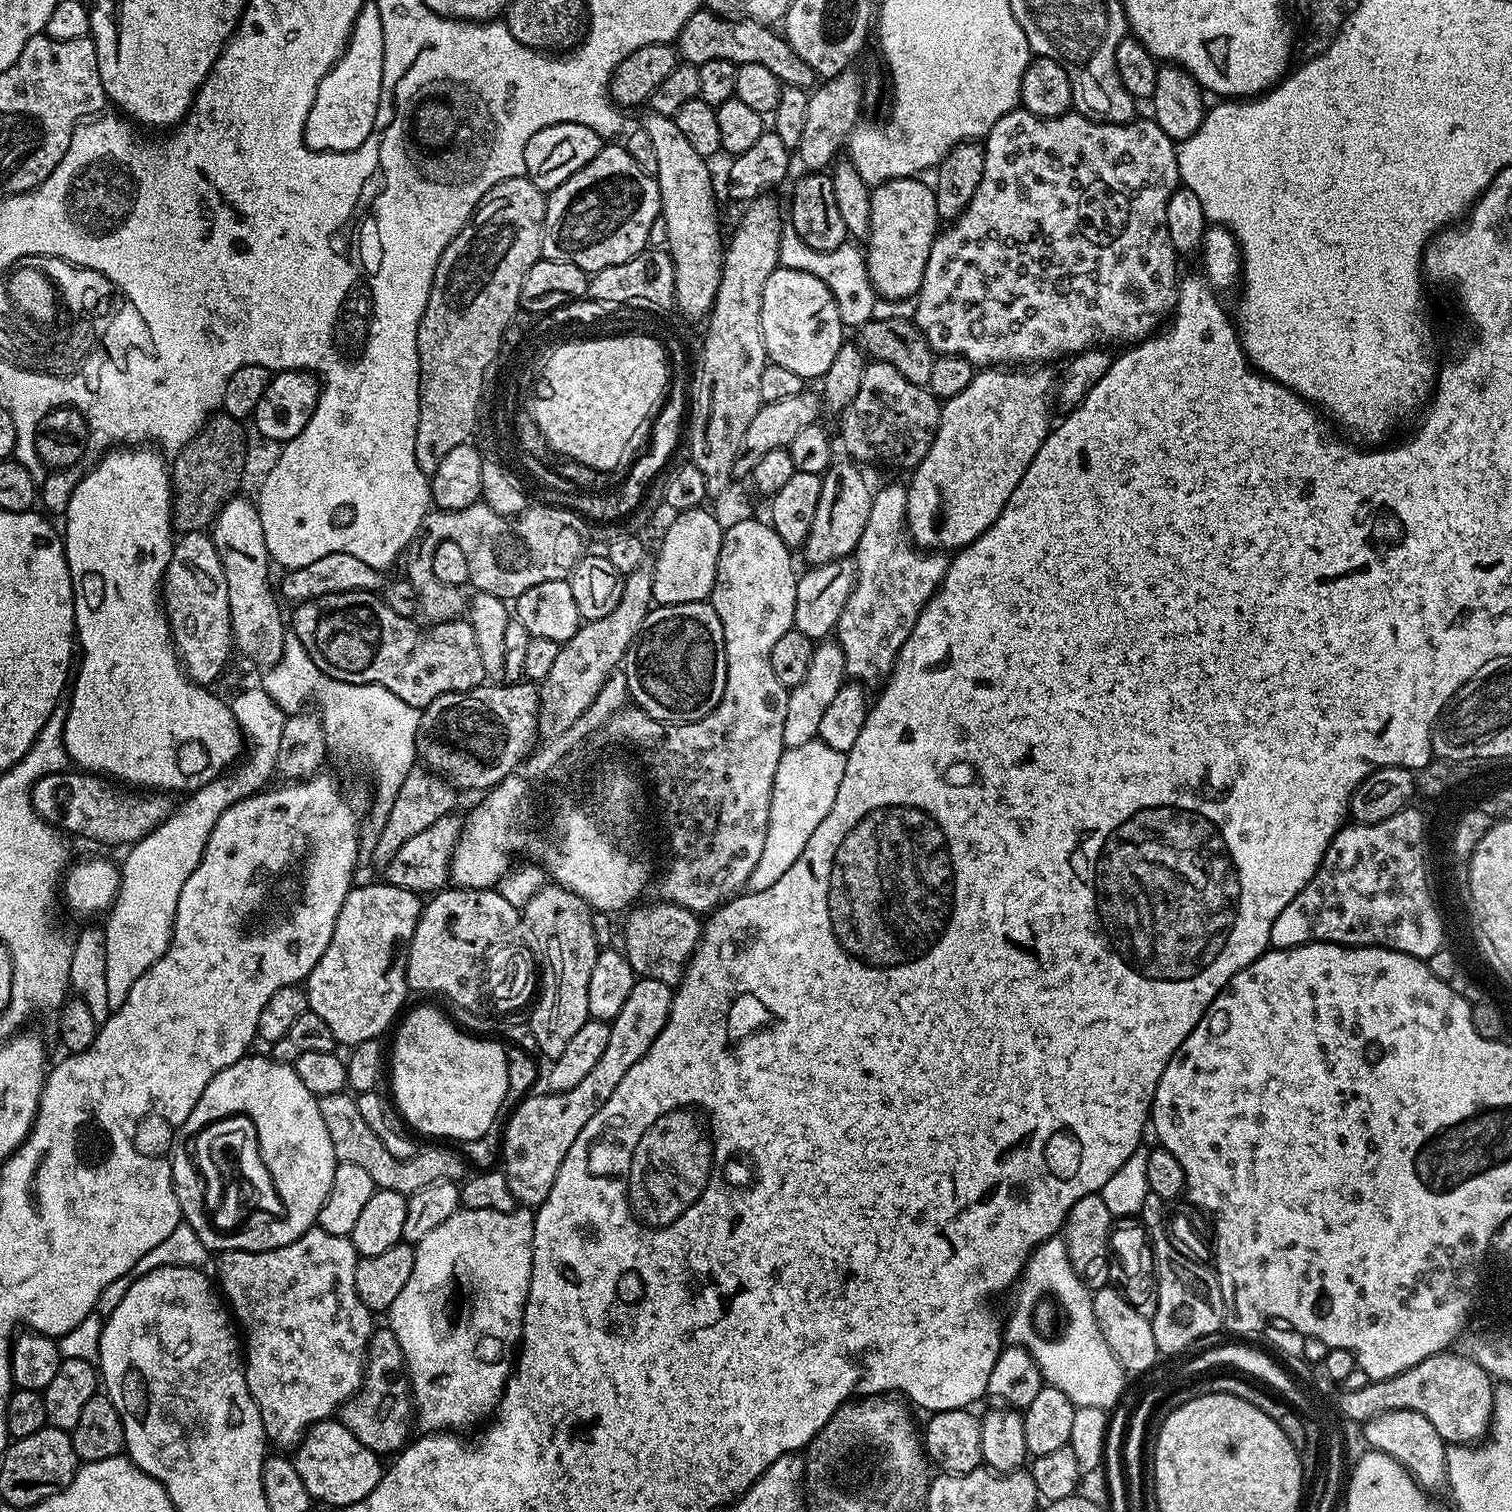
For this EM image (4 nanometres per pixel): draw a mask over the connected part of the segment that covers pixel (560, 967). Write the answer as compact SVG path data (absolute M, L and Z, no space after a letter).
M552 882L541 886L535 894L523 904L522 924L528 927L532 935L530 948L542 969L542 983L535 997L536 1009L530 1012L530 1027L536 1047L541 1057L548 1056L549 1061L558 1058L570 1038L590 1019L588 1015L588 983L594 970L598 947L591 926L593 909L587 902L578 898L570 890L561 888Z

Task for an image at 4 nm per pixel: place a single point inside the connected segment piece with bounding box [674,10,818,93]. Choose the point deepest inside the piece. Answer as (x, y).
(706, 37)

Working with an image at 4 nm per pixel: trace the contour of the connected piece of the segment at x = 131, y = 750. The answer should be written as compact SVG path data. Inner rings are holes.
M136 446L131 450L109 450L99 457L100 460L88 473L77 479L76 486L70 496L70 502L62 514L64 528L64 557L72 579L72 601L76 615L76 635L78 641L78 667L70 684L72 701L66 704L64 713L64 745L68 751L68 759L77 769L88 774L107 774L125 785L137 784L140 790L172 790L177 788L183 794L191 794L196 789L206 786L214 778L224 775L241 759L240 747L245 747L246 737L241 732L234 718L229 701L219 700L203 684L196 684L188 677L180 657L176 655L176 646L172 642L172 631L168 628L168 615L162 607L162 585L166 566L172 557L174 529L172 526L172 477L170 464L165 453L152 446Z

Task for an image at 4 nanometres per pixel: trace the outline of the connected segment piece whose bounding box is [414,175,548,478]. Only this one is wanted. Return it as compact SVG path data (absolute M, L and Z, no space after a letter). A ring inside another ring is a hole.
M527 175L504 180L484 195L479 208L473 212L468 220L468 225L452 239L450 246L446 246L446 250L438 262L416 339L418 342L418 362L420 363L420 405L418 406L418 430L414 434L414 458L418 458L418 466L429 478L435 474L438 466L442 466L442 458L446 458L446 454L450 454L450 450L454 450L454 446L462 446L472 440L472 432L475 430L473 413L479 391L481 371L484 365L491 360L492 353L496 352L497 340L505 338L508 326L510 328L514 317L517 315L520 308L520 295L522 294L522 278L526 274L526 270L530 270L530 266L534 266L534 262L542 259L542 238L544 237L544 219L546 218L547 205L546 194L542 190L538 190L538 186L534 186L534 182L529 180Z

